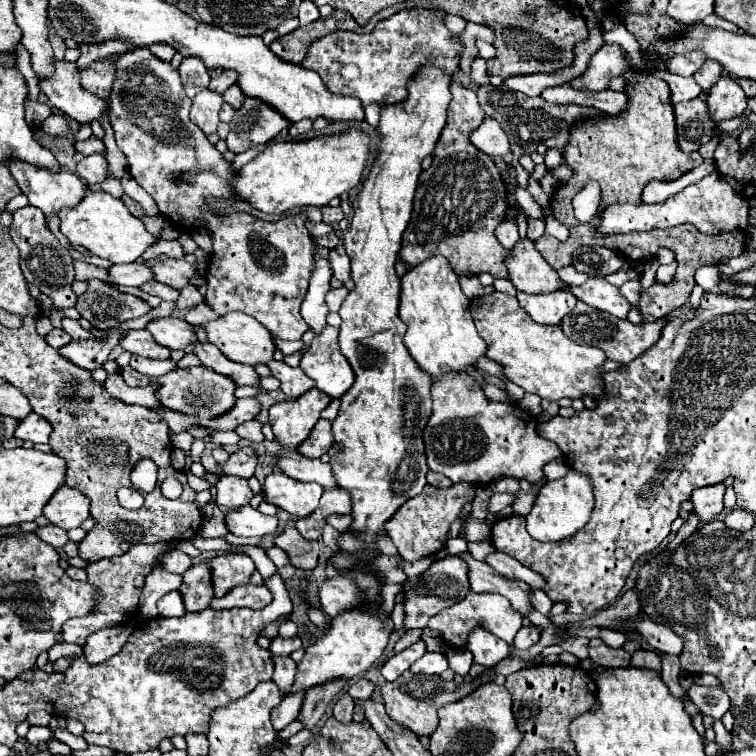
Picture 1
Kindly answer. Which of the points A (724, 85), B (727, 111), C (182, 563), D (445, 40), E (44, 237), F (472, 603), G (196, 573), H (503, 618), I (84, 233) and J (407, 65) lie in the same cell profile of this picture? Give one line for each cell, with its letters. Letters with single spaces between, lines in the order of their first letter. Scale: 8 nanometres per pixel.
A B
C
D J
E
F H
G
I

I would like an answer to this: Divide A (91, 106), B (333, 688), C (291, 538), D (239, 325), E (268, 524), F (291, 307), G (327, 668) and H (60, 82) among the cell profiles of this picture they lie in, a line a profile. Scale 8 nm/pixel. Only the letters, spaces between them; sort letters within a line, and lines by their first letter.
A H
B
C
D
E
F
G

